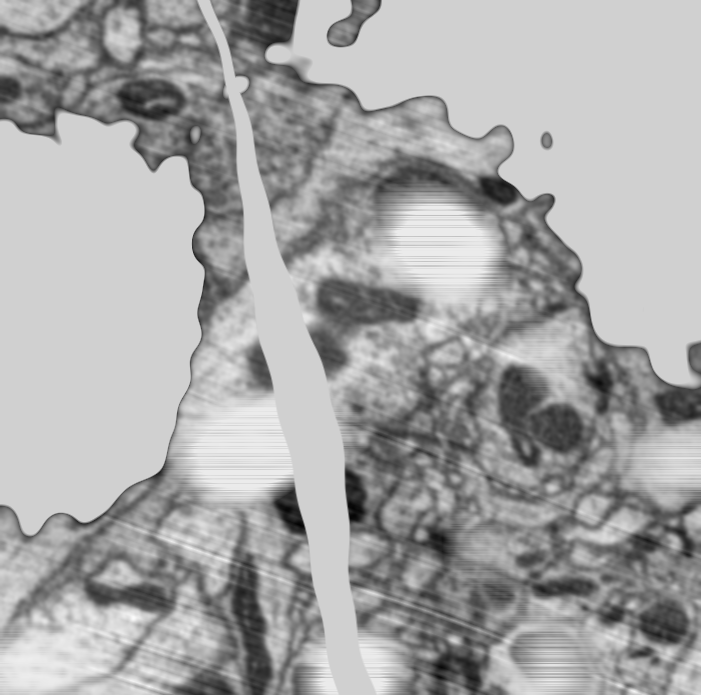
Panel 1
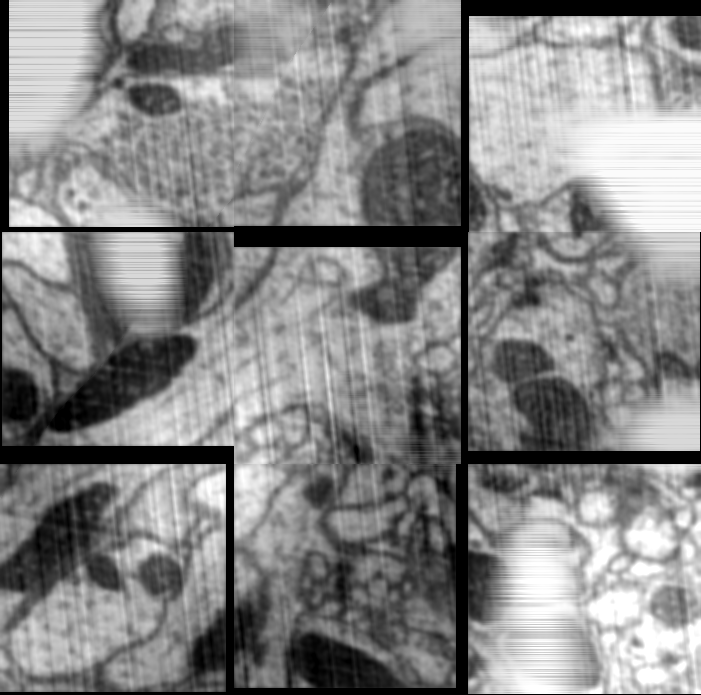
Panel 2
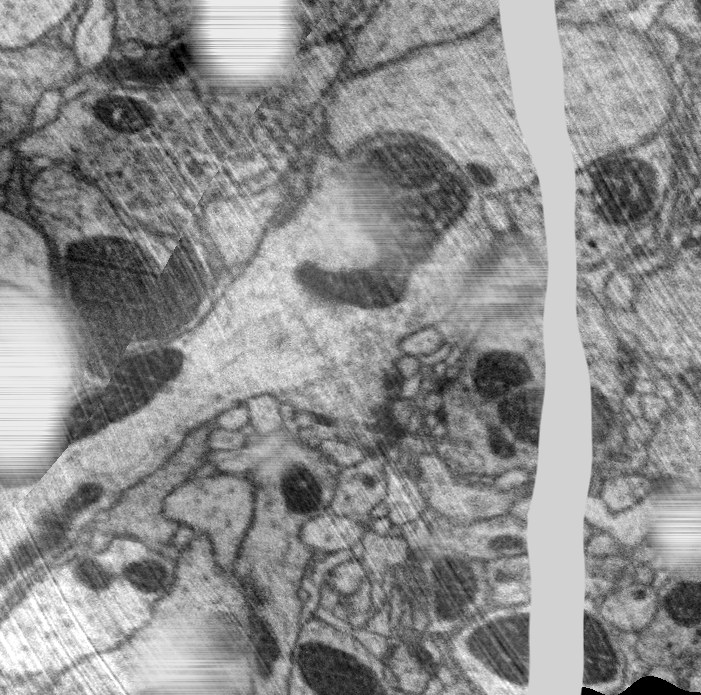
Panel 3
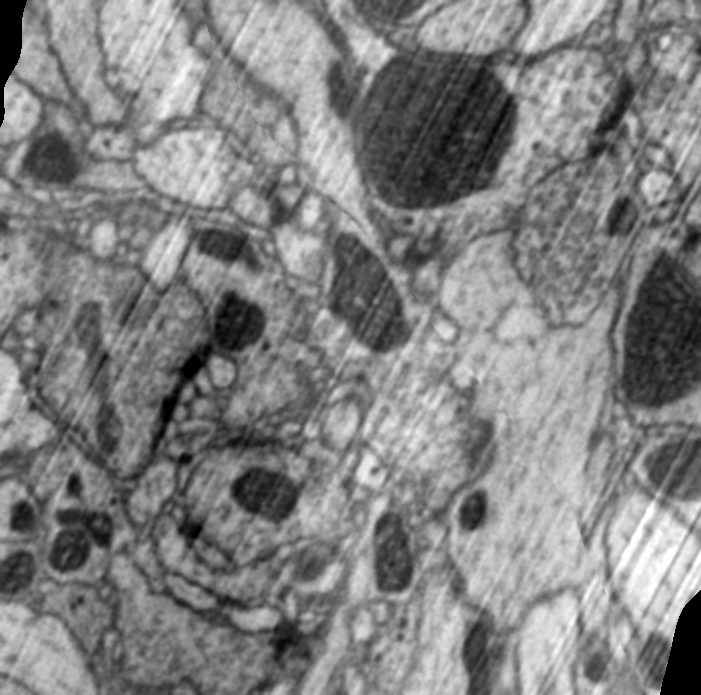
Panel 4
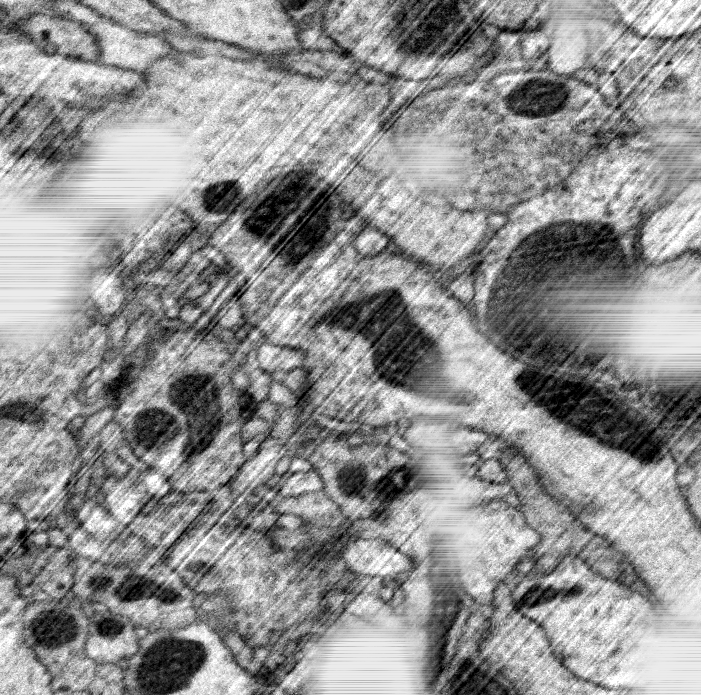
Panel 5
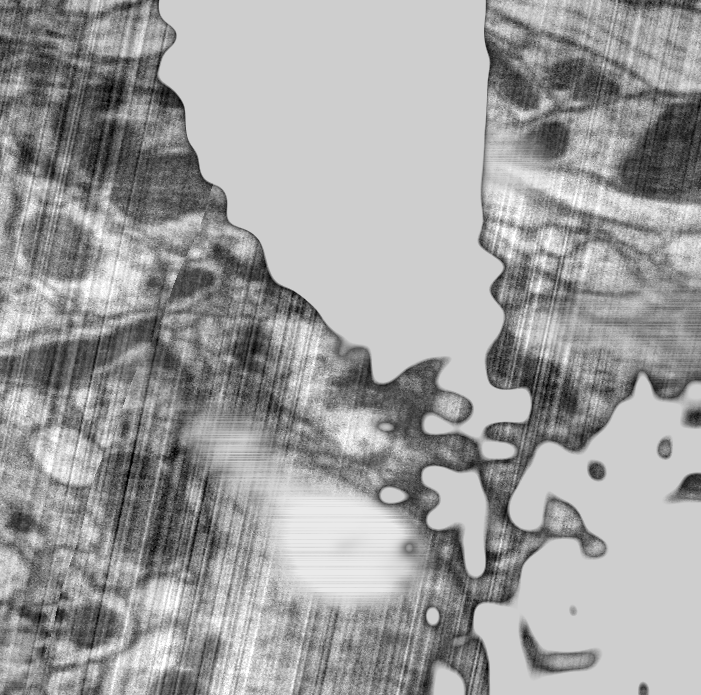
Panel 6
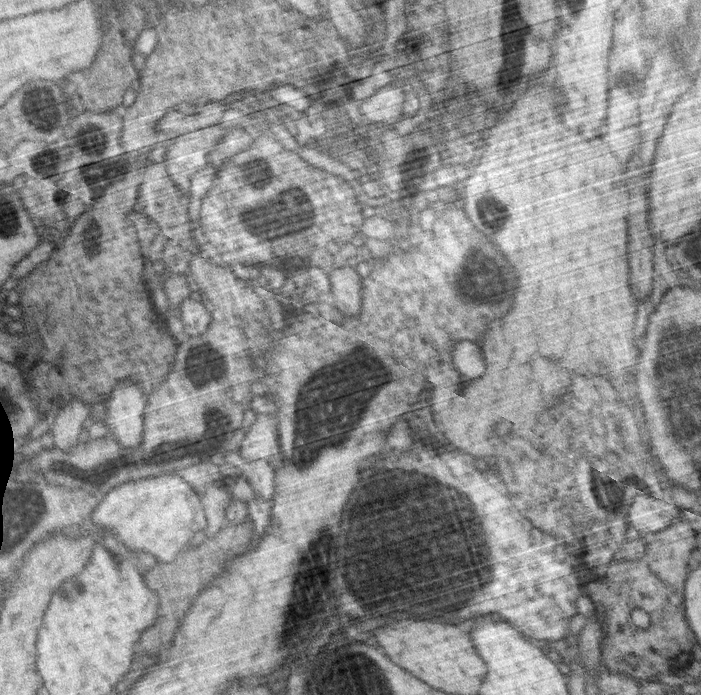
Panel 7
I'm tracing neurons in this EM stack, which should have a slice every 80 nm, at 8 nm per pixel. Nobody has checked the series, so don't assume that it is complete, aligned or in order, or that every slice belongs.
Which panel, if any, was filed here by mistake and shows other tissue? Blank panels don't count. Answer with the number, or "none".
6

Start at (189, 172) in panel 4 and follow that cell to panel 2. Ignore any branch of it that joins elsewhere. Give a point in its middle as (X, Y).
(239, 493)

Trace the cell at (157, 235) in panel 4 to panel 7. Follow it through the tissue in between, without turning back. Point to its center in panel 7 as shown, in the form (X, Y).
(123, 417)

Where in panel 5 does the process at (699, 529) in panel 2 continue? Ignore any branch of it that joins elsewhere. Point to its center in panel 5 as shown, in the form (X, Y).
(3, 519)

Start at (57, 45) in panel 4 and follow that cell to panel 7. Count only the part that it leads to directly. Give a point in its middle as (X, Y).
(9, 678)

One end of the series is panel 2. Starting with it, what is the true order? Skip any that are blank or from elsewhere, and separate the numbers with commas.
2, 3, 1, 5, 7, 4

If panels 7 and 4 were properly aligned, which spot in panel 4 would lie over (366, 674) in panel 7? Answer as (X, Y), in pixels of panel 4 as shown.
(402, 0)

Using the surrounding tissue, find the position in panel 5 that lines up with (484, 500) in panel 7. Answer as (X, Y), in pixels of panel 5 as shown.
(529, 223)

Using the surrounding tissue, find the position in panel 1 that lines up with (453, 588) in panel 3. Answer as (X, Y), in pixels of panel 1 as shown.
(497, 598)

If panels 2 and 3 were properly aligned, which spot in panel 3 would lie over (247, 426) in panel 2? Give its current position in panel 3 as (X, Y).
(225, 409)

